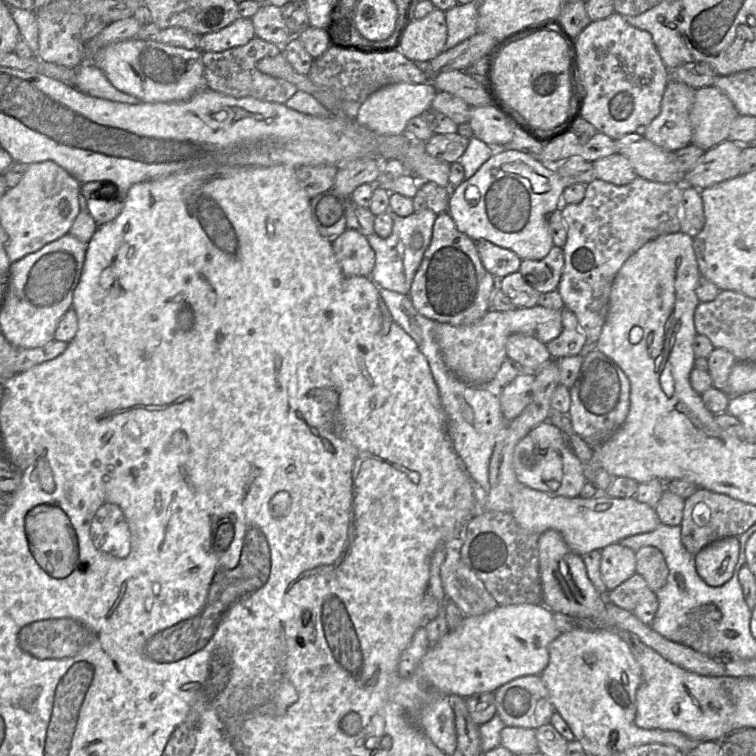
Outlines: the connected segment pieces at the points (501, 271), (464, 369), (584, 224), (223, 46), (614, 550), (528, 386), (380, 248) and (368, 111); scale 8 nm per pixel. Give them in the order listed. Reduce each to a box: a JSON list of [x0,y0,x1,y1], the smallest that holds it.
[[474,239,521,279],[434,304,561,385],[557,176,683,344],[199,17,255,53],[600,543,636,591],[500,371,534,421],[367,208,437,294],[355,82,437,135]]

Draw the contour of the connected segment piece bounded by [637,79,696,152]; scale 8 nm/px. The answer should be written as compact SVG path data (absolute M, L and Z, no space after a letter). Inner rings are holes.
M669 79L661 101L661 111L652 122L637 131L661 148L674 152L692 142L690 111L694 88Z

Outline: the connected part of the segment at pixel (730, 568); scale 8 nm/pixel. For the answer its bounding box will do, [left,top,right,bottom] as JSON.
[694,536,740,586]

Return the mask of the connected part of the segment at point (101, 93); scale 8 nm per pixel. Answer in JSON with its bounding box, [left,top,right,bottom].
[75,62,141,104]

